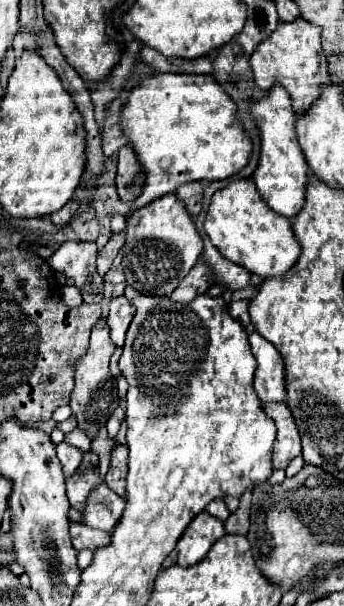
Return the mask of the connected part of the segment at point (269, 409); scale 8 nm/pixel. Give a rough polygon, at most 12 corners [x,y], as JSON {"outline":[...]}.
{"outline":[[264,403],[276,421],[272,465],[286,469],[302,453],[300,435],[286,403]]}

